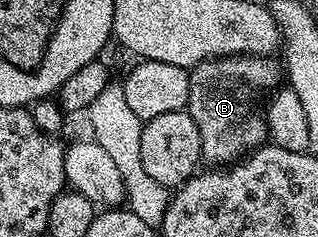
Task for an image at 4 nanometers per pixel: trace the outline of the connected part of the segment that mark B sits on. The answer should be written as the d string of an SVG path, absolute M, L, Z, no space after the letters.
M223 55L197 63L190 71L188 110L200 129L200 149L207 164L233 164L267 142L266 120L260 108L268 93L279 86L280 67L274 61L265 55Z

